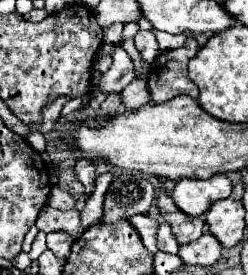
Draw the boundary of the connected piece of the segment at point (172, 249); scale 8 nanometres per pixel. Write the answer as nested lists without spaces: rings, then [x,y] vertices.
[[[163,222],[163,224],[159,226],[157,248],[159,248],[161,252],[169,252],[169,254],[177,254],[177,252],[179,252],[179,244],[175,242],[175,234],[171,234],[171,226],[167,226],[167,222]]]

